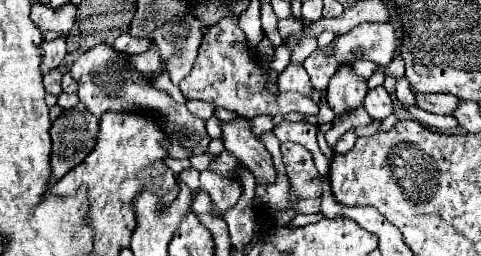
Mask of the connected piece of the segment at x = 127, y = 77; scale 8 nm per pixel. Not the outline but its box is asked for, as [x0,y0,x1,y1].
[72,44,210,158]

